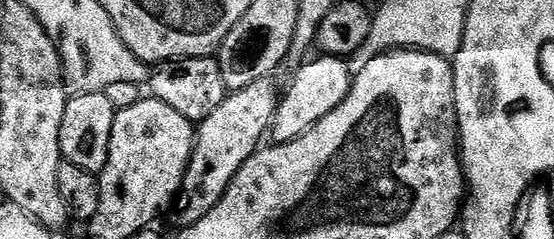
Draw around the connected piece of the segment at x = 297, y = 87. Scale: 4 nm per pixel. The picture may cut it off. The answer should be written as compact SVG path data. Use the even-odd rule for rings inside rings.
M327 55L317 58L317 61L305 60L297 68L301 69L297 71L292 86L286 91L283 90L270 130L271 140L277 145L285 145L286 142L298 139L306 131L310 131L322 118L330 115L330 111L334 111L334 107L338 107L352 90L354 75L348 69L347 60Z

